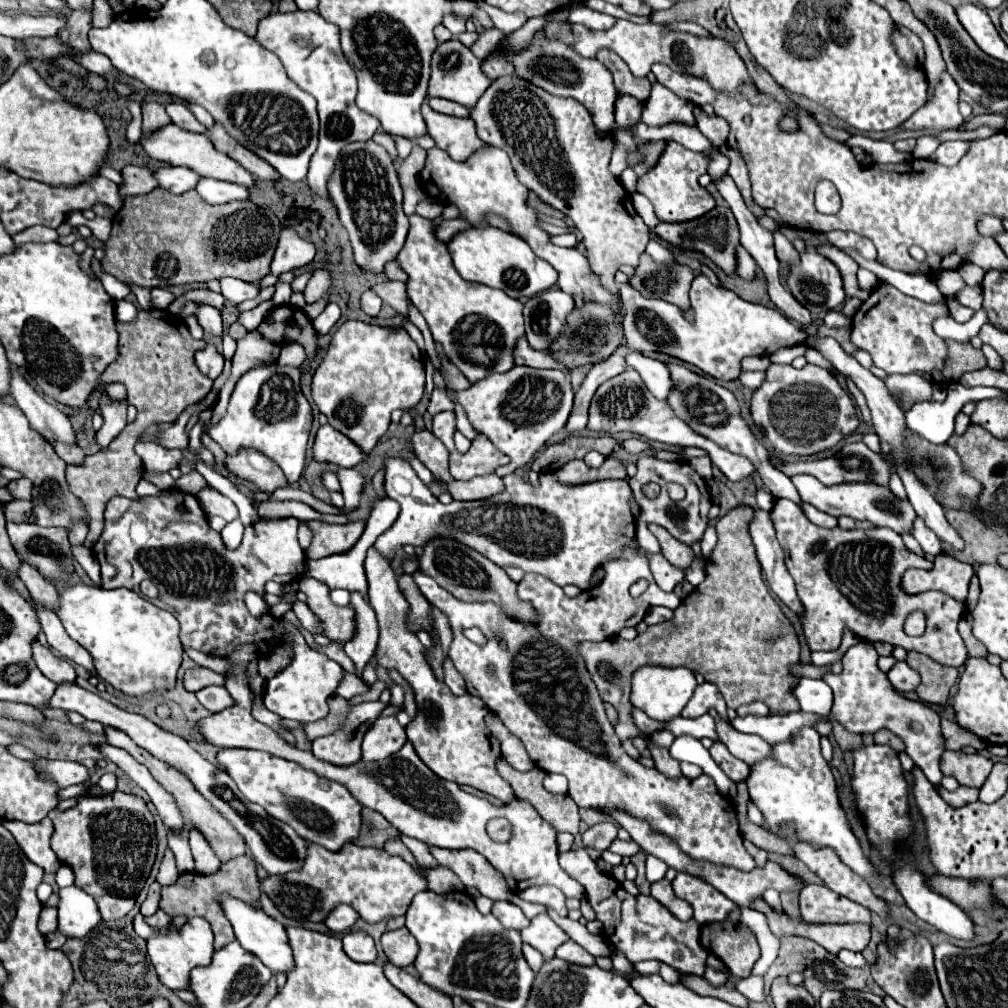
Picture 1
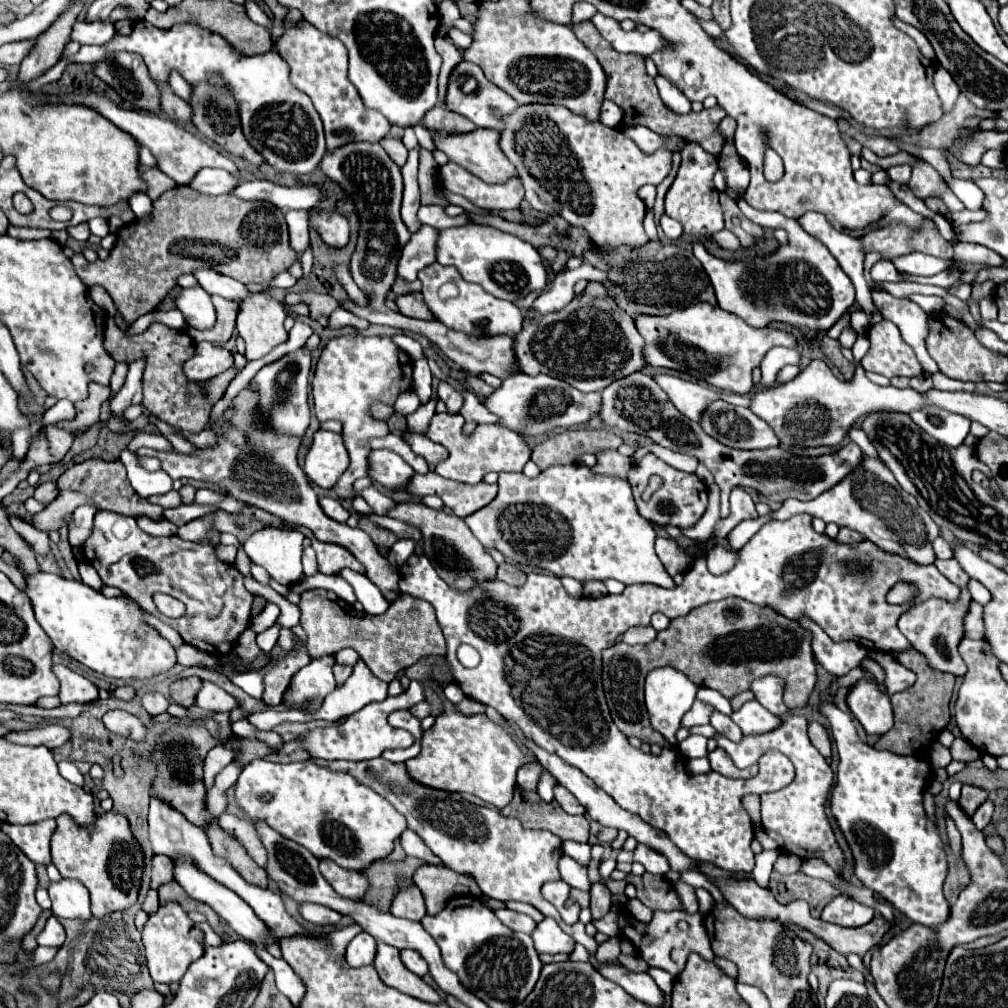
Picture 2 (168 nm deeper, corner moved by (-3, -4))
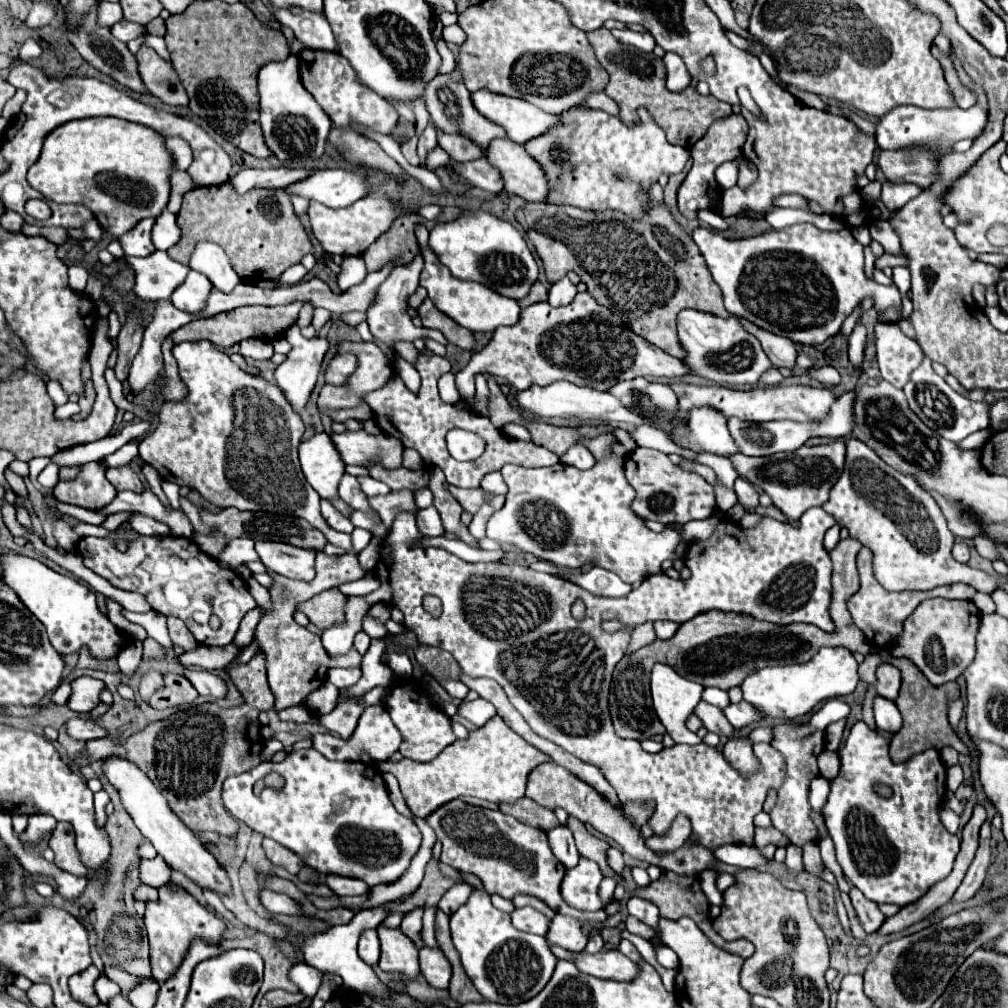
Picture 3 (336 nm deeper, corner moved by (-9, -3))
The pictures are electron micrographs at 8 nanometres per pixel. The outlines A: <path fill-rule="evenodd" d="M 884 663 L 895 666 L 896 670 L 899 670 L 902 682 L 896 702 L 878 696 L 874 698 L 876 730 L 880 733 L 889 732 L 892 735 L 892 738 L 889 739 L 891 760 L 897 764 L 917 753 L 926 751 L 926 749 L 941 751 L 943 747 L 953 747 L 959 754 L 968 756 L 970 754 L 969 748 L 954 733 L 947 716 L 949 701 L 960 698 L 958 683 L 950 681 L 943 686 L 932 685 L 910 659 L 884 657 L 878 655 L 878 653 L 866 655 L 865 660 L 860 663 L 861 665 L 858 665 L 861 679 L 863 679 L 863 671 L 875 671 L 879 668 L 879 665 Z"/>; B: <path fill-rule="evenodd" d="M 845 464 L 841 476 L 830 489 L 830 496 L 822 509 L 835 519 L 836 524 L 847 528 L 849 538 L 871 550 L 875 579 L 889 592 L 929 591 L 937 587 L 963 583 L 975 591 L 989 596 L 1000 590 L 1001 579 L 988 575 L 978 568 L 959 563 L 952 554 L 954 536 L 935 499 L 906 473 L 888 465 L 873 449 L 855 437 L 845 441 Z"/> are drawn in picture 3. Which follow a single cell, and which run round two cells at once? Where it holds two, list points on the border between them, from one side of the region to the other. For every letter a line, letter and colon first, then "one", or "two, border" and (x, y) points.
A: two, border (896, 702), (896, 708), (901, 716), (901, 723), (900, 727), (891, 734)
B: one

